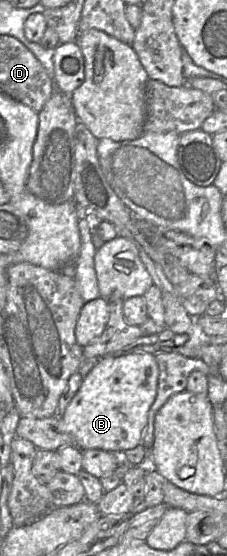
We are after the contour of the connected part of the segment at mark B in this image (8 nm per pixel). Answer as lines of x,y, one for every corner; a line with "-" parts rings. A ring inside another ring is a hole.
132,353
125,355
107,355
83,378
81,386
65,412
60,416
73,438
73,445
79,449
101,449
123,455
123,452
133,449
142,442
148,422
148,412
153,404
158,386
159,369
152,353

